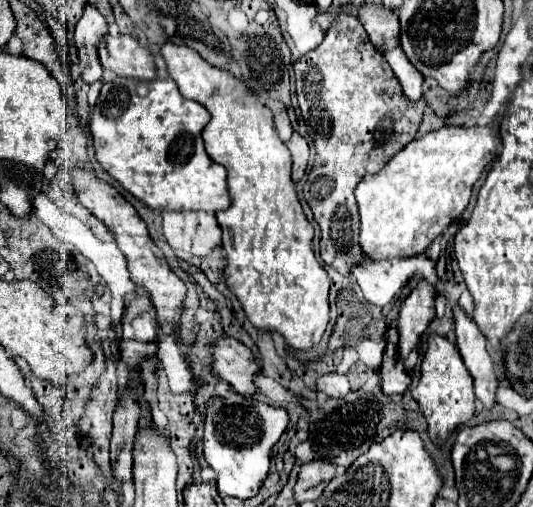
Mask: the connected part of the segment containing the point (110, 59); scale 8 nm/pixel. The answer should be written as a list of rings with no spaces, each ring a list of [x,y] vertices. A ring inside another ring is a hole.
[[[105,36],[99,42],[99,60],[103,68],[127,76],[103,84],[91,114],[89,128],[101,166],[153,210],[219,212],[229,208],[227,170],[207,156],[201,138],[201,130],[209,122],[207,108],[183,98],[175,80],[155,78],[151,52],[133,36]]]

